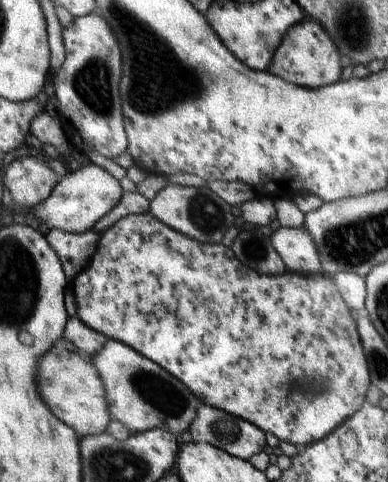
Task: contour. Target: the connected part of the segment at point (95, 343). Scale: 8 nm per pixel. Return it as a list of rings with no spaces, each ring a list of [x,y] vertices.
[[[77,316],[68,319],[63,336],[77,348],[79,353],[86,353],[91,358],[100,352],[108,340],[105,334],[92,330]]]

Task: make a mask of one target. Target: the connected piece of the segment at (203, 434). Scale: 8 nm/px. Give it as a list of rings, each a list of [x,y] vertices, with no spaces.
[[[202,404],[196,409],[196,416],[191,422],[189,432],[192,436],[192,442],[211,444],[245,461],[264,451],[264,447],[267,445],[266,433],[255,424],[210,405]]]

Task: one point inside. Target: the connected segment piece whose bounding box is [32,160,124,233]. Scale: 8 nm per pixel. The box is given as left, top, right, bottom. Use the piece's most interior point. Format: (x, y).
(81, 198)

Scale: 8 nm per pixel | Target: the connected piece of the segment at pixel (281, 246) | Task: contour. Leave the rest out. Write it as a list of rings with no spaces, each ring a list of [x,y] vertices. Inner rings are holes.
[[[280,227],[270,237],[270,242],[286,268],[296,275],[322,273],[321,262],[314,244],[304,227]]]

